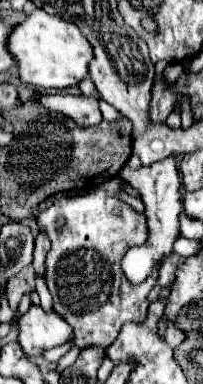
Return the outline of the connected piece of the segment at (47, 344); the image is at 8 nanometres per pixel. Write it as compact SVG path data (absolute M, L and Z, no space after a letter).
M30 306L30 310L20 318L18 342L26 356L42 356L44 350L64 344L72 334L72 328L56 312L44 312L40 306Z

